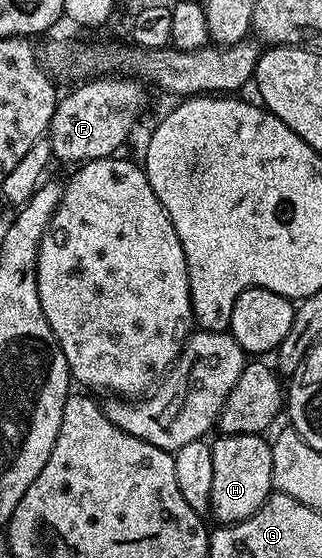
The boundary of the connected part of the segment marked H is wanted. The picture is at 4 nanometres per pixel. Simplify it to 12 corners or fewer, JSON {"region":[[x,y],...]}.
{"region":[[263,435],[209,447],[209,511],[223,525],[273,494]]}

